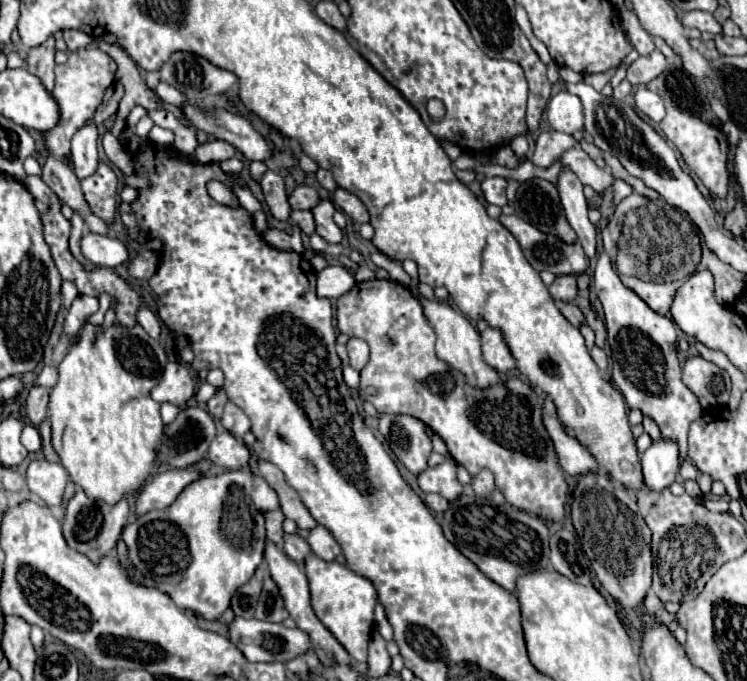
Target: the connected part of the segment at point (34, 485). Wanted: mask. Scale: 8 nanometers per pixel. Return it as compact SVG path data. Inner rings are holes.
M34 460L26 472L28 488L36 494L46 506L60 506L64 500L64 488L68 482L68 472L62 464L48 460Z

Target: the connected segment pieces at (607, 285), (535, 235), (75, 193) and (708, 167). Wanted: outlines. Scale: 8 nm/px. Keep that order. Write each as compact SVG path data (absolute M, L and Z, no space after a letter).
M600 254L593 272L593 288L604 306L608 342L612 348L612 384L622 392L626 406L640 410L652 418L664 440L672 440L680 448L680 460L688 452L688 428L704 414L698 398L682 382L682 368L676 354L676 324L656 314L632 290L620 284L616 270L606 254Z
M516 214L500 216L500 222L512 232L512 236L522 246L522 252L530 266L538 272L548 270L556 276L560 274L582 274L588 268L588 258L580 244L564 244L556 236L544 236L544 232L532 228L528 222L520 220Z
M50 154L46 158L46 164L42 166L42 180L52 188L52 192L62 202L66 202L72 210L82 214L82 218L86 220L86 224L92 232L98 232L98 234L110 232L110 228L104 228L104 224L100 224L100 220L96 220L96 216L92 216L92 212L88 212L88 204L84 204L80 180L76 178L76 174L70 170L70 166L66 162L62 162L60 158Z
M678 106L666 108L666 118L660 122L660 128L662 128L664 136L676 144L676 148L680 150L688 168L694 174L698 174L698 178L712 192L712 196L726 196L726 192L728 192L728 170L726 170L728 144L726 144L726 136L718 128L702 122L698 116L682 112Z

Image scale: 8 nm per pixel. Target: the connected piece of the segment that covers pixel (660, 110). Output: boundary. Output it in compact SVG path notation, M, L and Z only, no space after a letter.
M640 86L636 90L636 106L654 122L660 122L664 118L664 100L646 86Z

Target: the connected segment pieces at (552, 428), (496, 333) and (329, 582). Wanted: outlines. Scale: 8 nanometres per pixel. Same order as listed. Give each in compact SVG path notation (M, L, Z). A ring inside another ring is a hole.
M546 400L546 404L544 404L544 426L548 428L548 434L552 436L560 466L564 468L566 474L582 476L588 472L598 472L600 466L598 466L596 458L592 456L592 452L584 444L580 444L578 438L570 436L564 430L552 400Z
M486 328L482 332L482 356L488 366L502 374L512 372L516 366L516 360L498 328Z
M308 554L304 560L304 572L310 584L312 608L318 620L332 632L332 636L344 646L344 650L354 660L366 660L368 656L368 640L374 622L374 606L378 602L376 590L372 590L372 582L354 574L348 566L338 564L336 560L326 562L316 554Z

